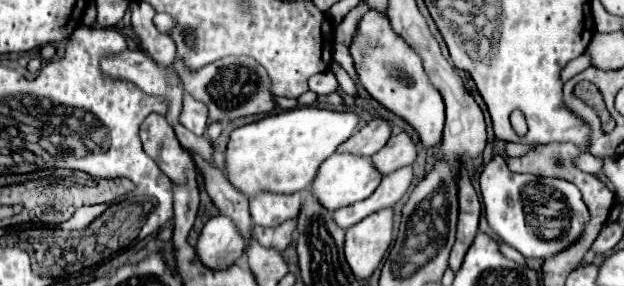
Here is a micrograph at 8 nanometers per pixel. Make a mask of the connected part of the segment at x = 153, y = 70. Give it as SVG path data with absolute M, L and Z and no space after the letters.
M140 49L108 55L102 59L102 71L110 77L122 77L132 81L148 95L160 95L168 101L168 123L178 123L178 109L182 105L182 83L172 69L162 69L148 59Z

